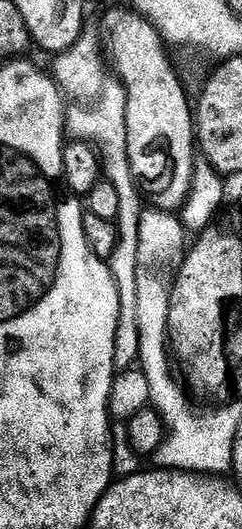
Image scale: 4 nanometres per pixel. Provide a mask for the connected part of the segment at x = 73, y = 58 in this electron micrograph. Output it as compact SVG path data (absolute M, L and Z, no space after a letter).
M78 42L74 48L56 57L57 87L65 97L65 127L68 135L77 142L88 142L101 151L104 179L110 180L119 194L119 214L115 221L121 236L115 254L107 261L119 290L121 313L115 334L114 369L132 369L138 363L140 354L139 318L136 307L137 277L143 268L139 256L139 224L143 209L143 196L133 177L131 162L127 154L127 118L125 117L125 86L111 74L108 67L101 68L103 52L88 48L85 42Z

